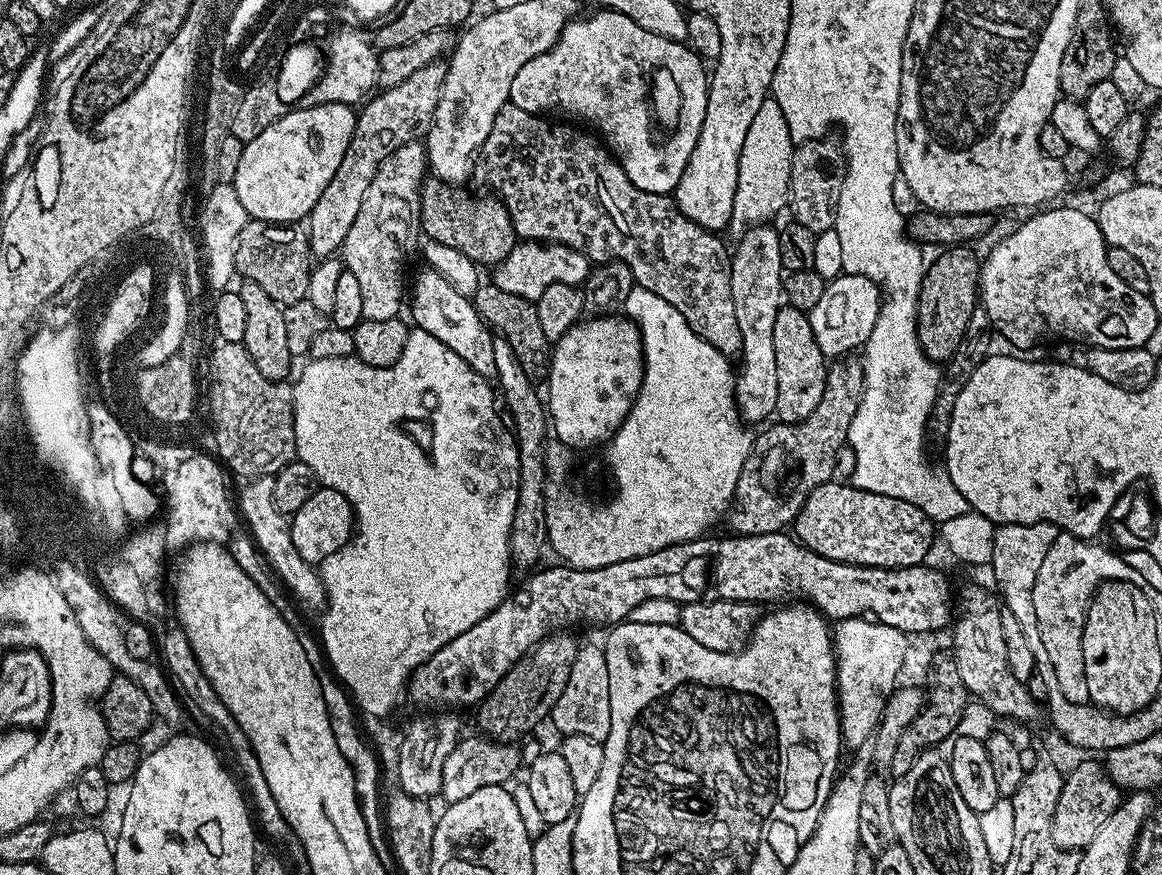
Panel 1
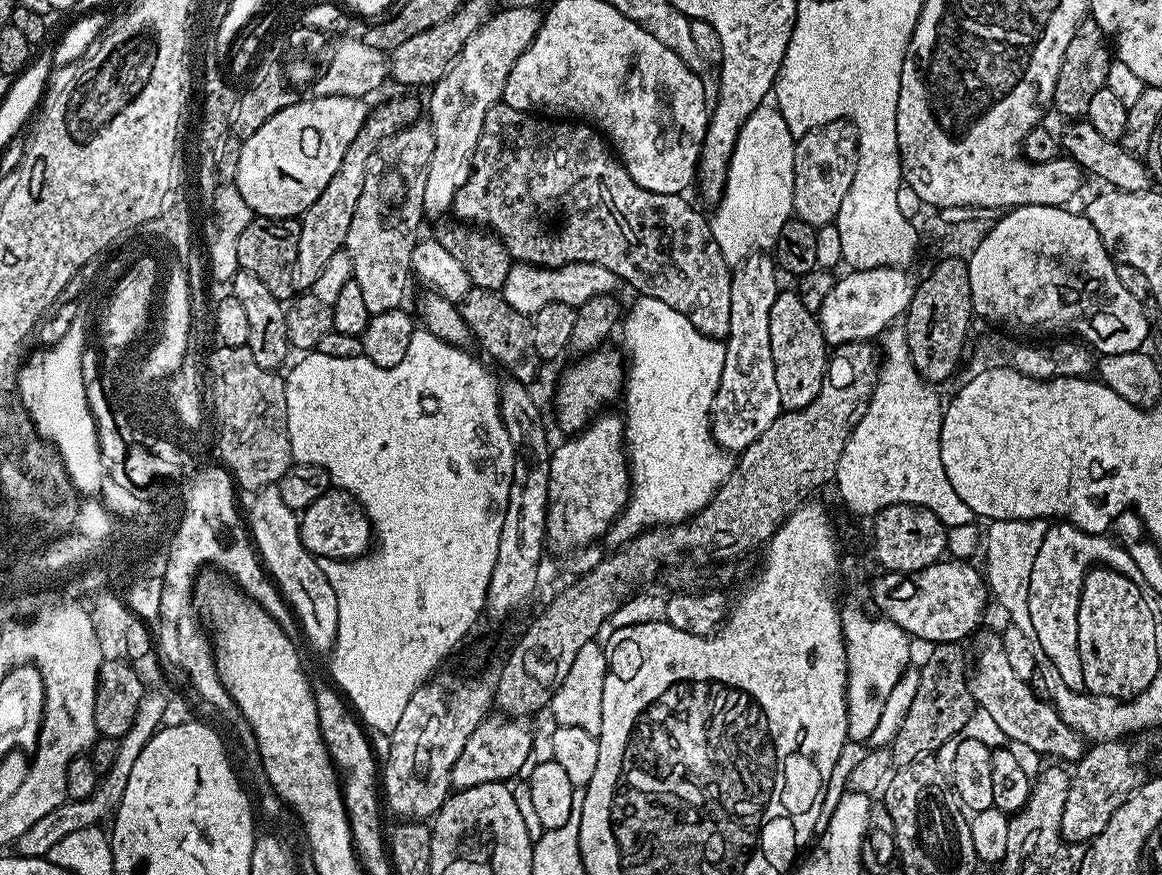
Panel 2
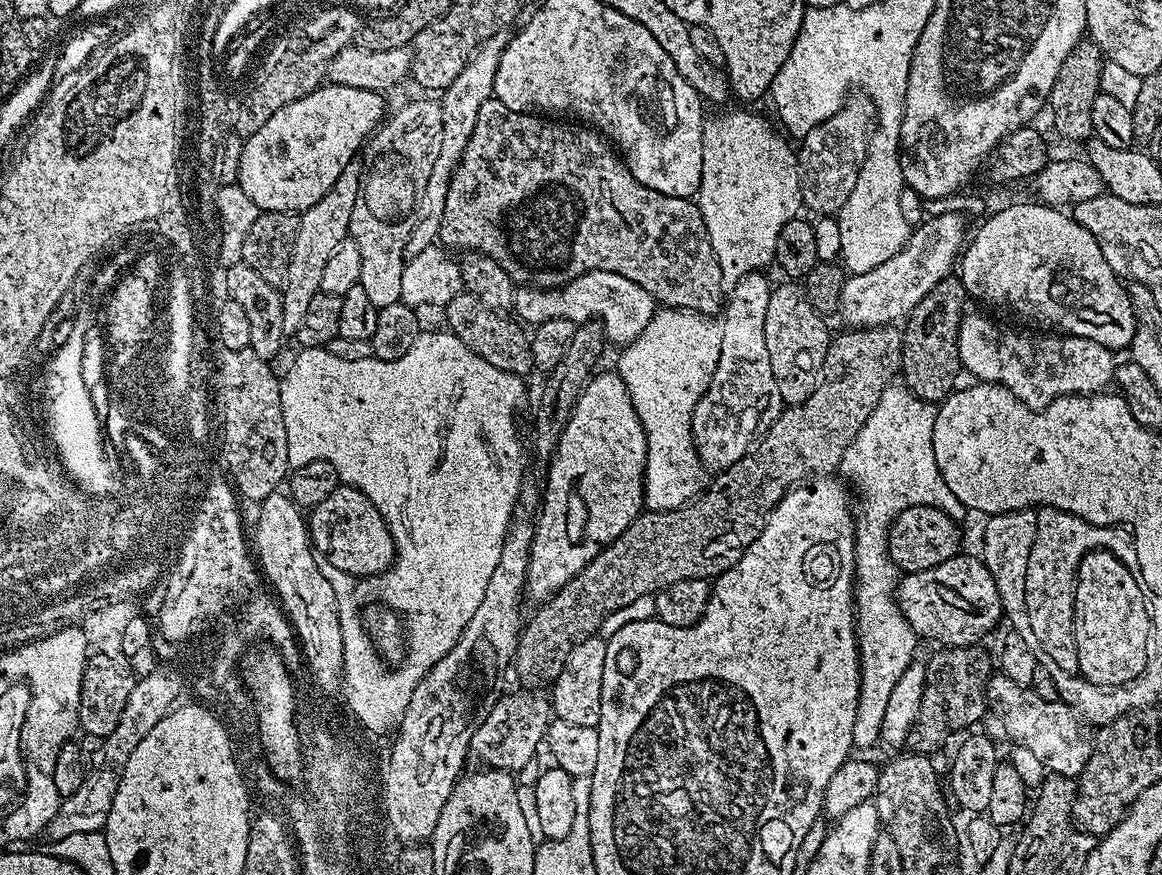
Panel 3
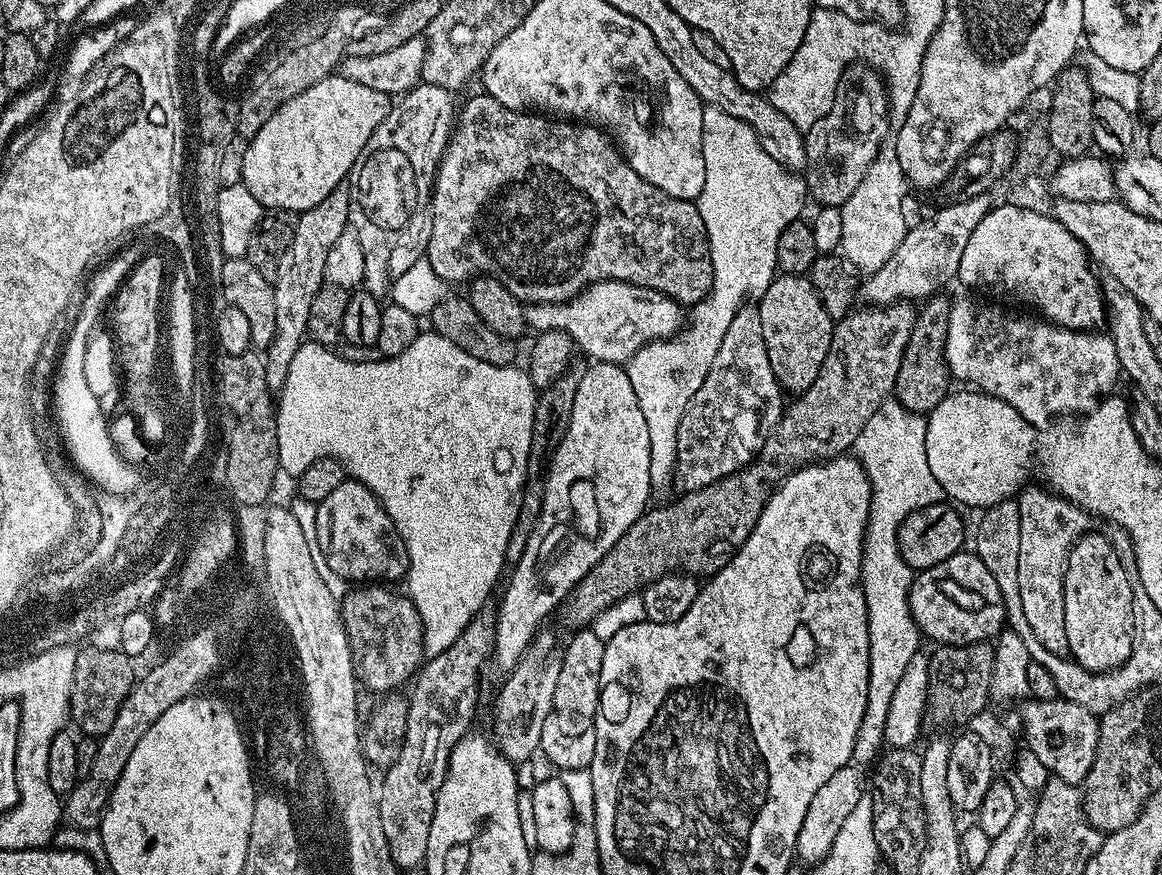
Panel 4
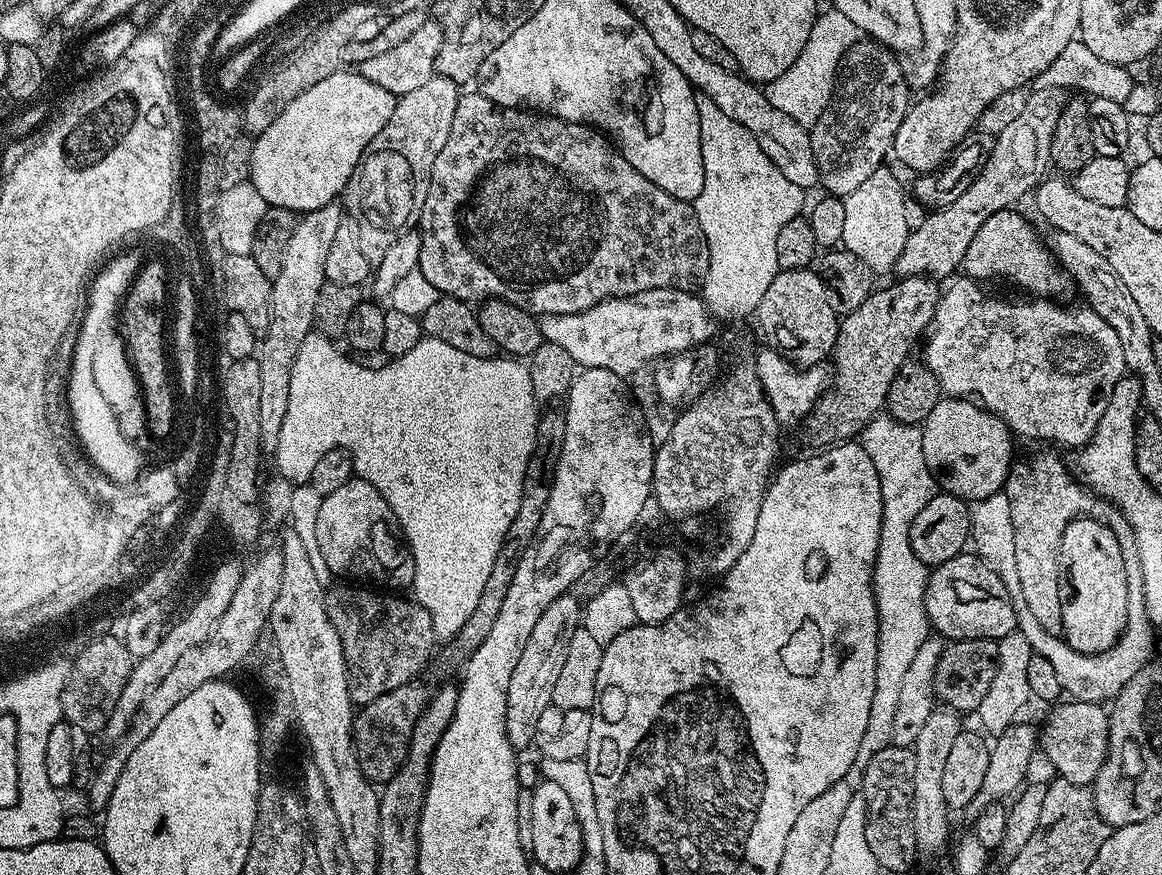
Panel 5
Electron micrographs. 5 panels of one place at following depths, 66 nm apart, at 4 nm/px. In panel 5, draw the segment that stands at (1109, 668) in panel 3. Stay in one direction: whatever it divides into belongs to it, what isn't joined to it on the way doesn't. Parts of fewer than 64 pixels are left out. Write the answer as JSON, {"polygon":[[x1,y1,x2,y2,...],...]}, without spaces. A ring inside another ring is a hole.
{"polygon":[[1098,518,1072,520,1062,534,1058,550,1058,598,1062,606,1062,638,1074,650,1087,656,1097,656,1113,648,1128,627,1129,564,1122,562,1122,550,1114,530]]}

